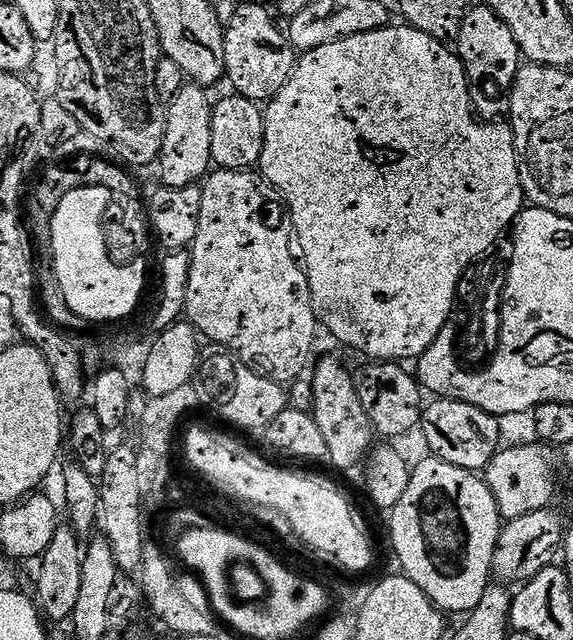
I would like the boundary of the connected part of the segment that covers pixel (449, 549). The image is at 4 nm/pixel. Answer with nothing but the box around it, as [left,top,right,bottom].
[390,457,502,613]

